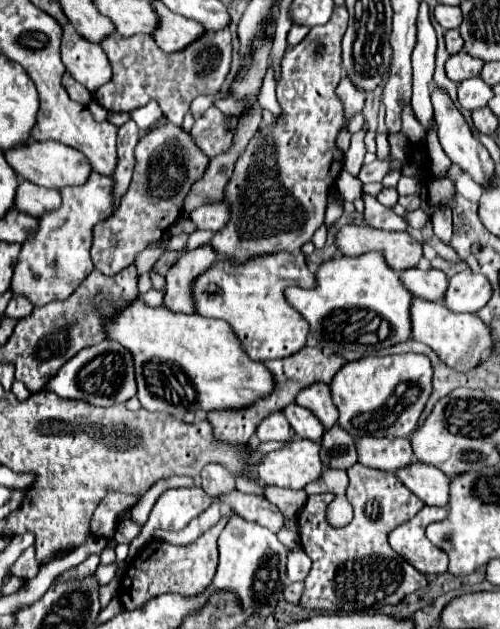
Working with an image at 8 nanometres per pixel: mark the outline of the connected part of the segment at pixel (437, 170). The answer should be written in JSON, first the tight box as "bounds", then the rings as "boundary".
{"bounds":[426,119,451,179],"boundary":[[[433,119],[431,129],[426,132],[427,157],[429,157],[429,173],[433,179],[445,179],[445,171],[451,167],[451,161],[447,159],[445,151],[441,149],[441,143],[437,141],[437,125]]]}

